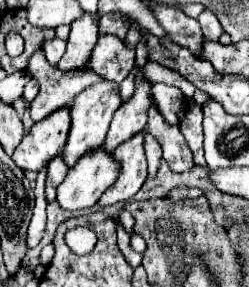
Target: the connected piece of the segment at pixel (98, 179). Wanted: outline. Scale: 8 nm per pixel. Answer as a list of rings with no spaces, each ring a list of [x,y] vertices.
[[[104,148],[96,154],[80,158],[80,162],[66,174],[58,186],[56,202],[66,212],[92,208],[100,196],[116,180],[116,162],[112,154],[104,154]]]

